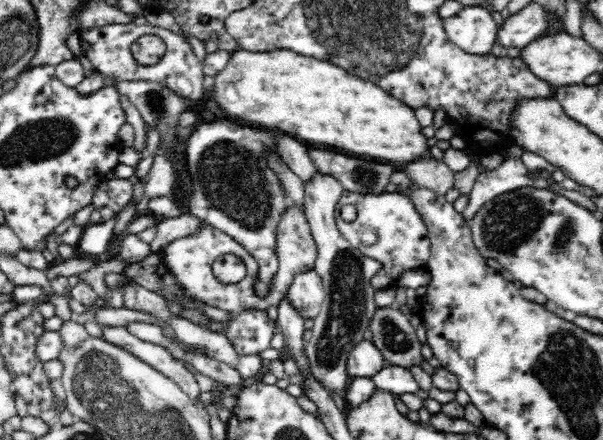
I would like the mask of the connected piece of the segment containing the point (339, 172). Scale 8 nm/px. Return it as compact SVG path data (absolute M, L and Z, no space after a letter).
M308 149L314 164L318 166L319 173L328 174L335 177L345 190L361 193L362 195L380 195L386 193L386 187L390 185L390 179L394 175L394 169L399 167L390 167L384 163L374 163L374 161L364 161L364 159L352 159L336 153L326 153L326 151L316 151Z

